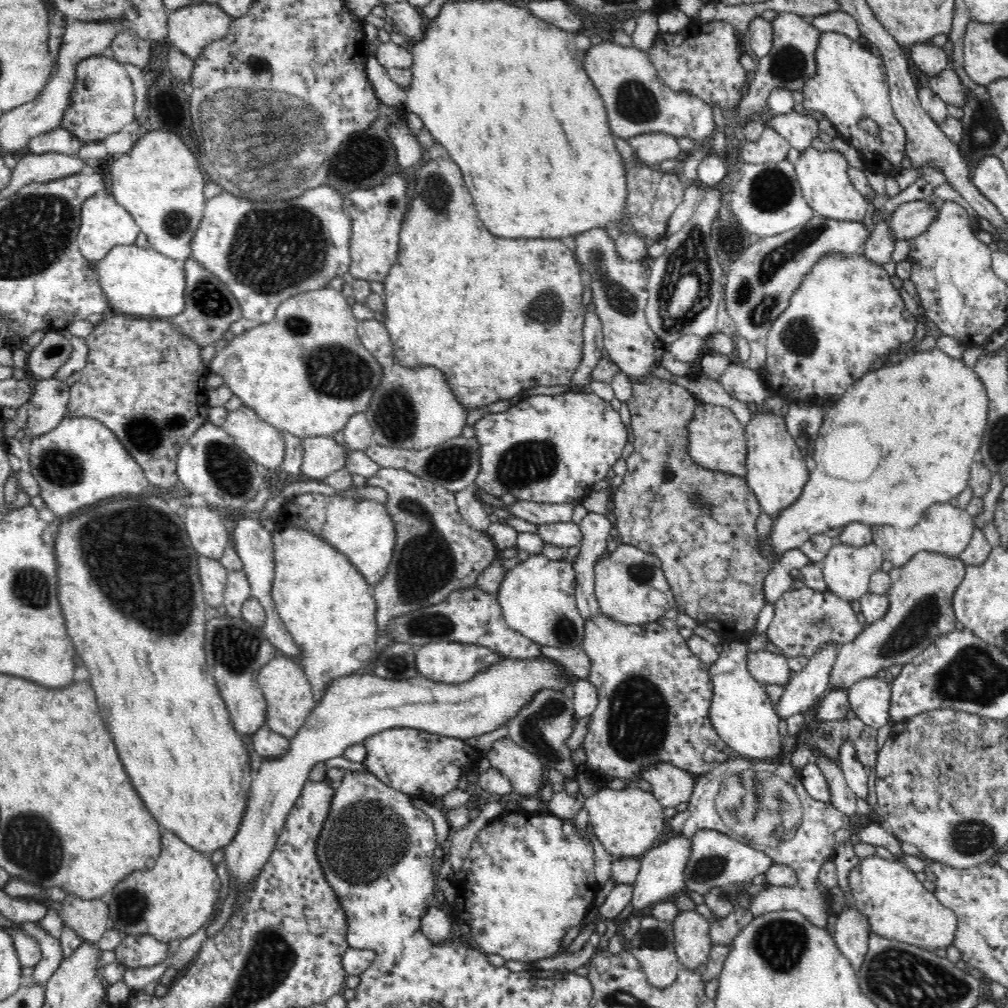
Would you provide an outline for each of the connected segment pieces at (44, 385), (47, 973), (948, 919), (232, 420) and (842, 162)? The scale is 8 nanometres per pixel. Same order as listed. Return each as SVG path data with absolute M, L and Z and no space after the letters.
M54 377L33 381L31 400L22 410L22 415L33 436L54 431L59 422L65 418L70 388L66 382Z
M23 922L22 924L16 924L16 928L10 928L10 930L17 930L23 932L27 936L34 938L41 949L41 961L35 966L31 979L31 984L39 984L42 988L45 988L50 980L50 976L54 974L54 970L60 966L60 962L63 960L63 950L61 943L47 934L40 926L39 922Z
M878 855L866 857L852 868L849 882L854 906L867 917L871 932L933 953L943 953L953 945L958 925L956 915L928 892L908 867Z
M242 406L228 412L222 428L263 471L280 469L285 456L284 437L274 426L263 422L254 410Z
M810 147L808 150L800 152L794 168L802 195L820 216L852 222L862 222L870 216L871 205L864 198L864 195L852 185L847 173L848 161L841 152L820 151Z

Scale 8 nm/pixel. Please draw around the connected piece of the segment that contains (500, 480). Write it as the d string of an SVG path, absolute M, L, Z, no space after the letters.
M592 392L523 398L506 412L494 412L478 420L474 431L480 442L480 468L475 484L496 498L512 494L516 500L543 505L580 502L594 482L606 478L628 442L620 414Z

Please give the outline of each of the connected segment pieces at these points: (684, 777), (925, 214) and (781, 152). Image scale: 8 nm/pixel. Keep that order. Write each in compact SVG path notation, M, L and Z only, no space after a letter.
M658 762L644 768L640 772L640 779L651 784L653 795L665 808L688 804L695 782L691 773L669 762Z
M926 200L902 203L890 218L890 228L895 240L910 240L926 232L930 223L937 217L938 209Z
M764 124L760 137L748 140L740 150L740 160L746 163L779 162L788 158L790 143L775 131L772 126Z

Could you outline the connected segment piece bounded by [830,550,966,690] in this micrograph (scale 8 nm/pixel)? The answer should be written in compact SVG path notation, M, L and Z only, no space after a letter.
M920 550L904 566L894 567L888 571L891 584L886 594L889 600L888 612L876 622L866 623L864 630L852 642L839 646L835 666L830 672L832 690L848 689L854 682L876 676L880 670L887 671L891 666L904 667L922 654L926 648L932 646L938 636L956 630L957 620L952 600L958 584L965 576L965 570L965 564L960 557L954 558L937 552Z

